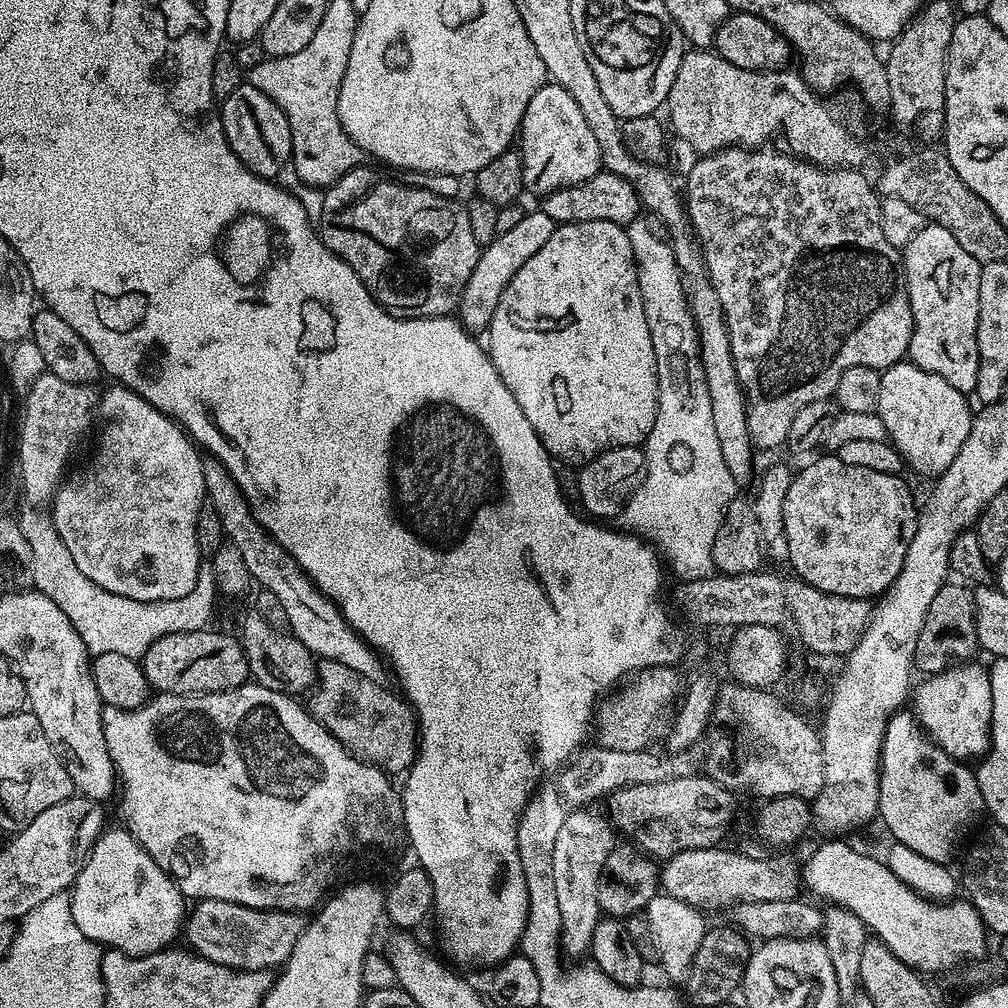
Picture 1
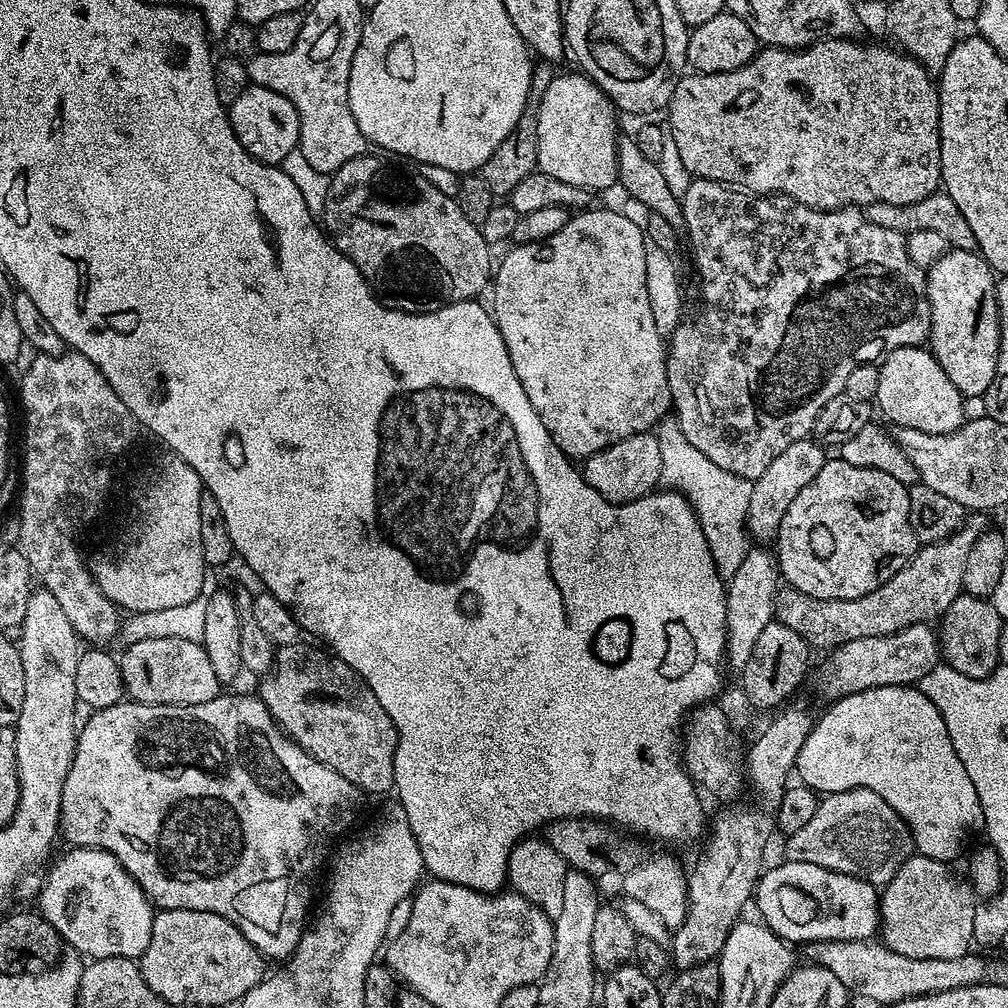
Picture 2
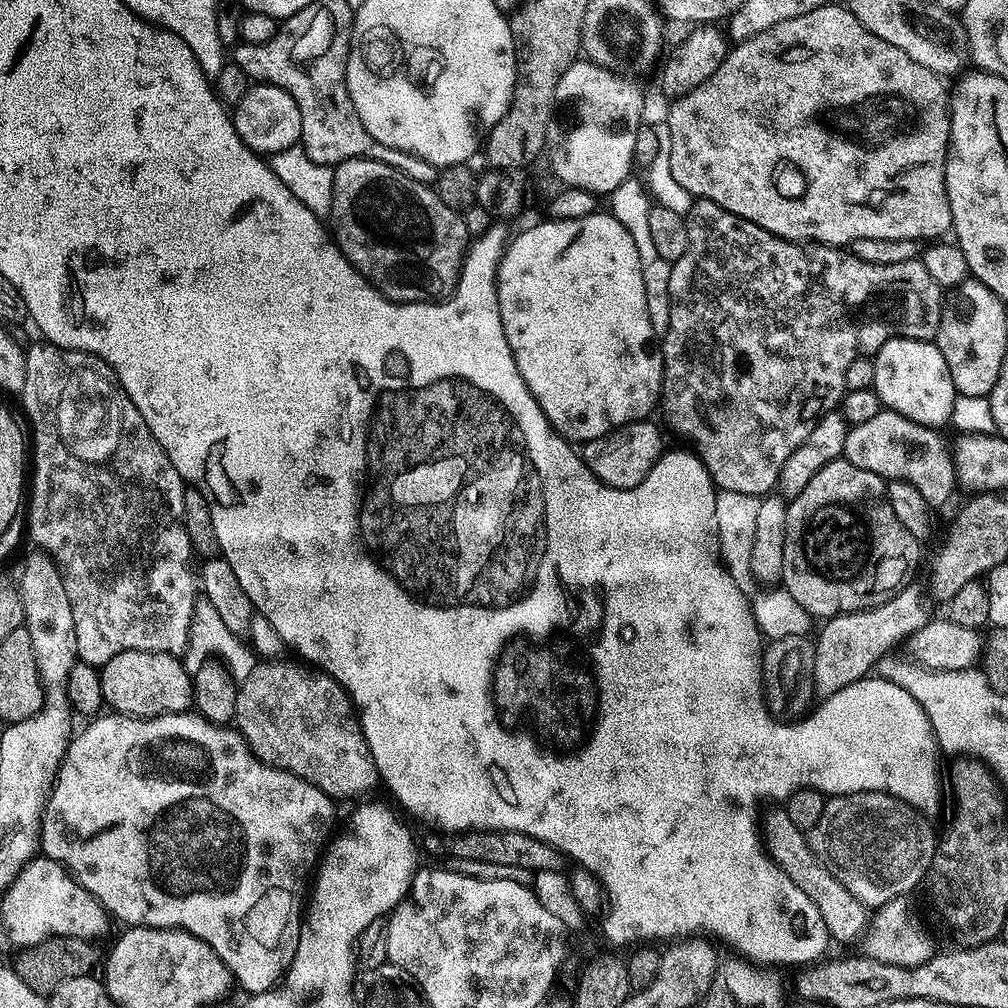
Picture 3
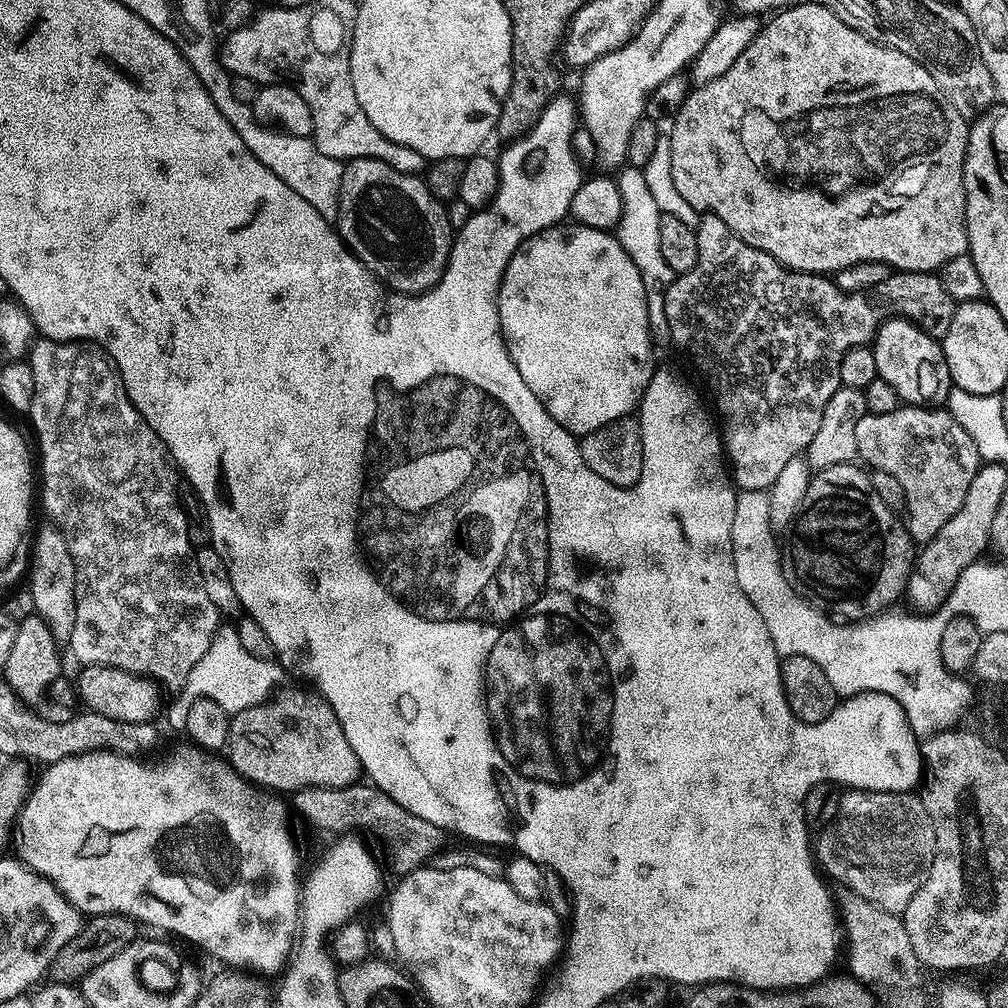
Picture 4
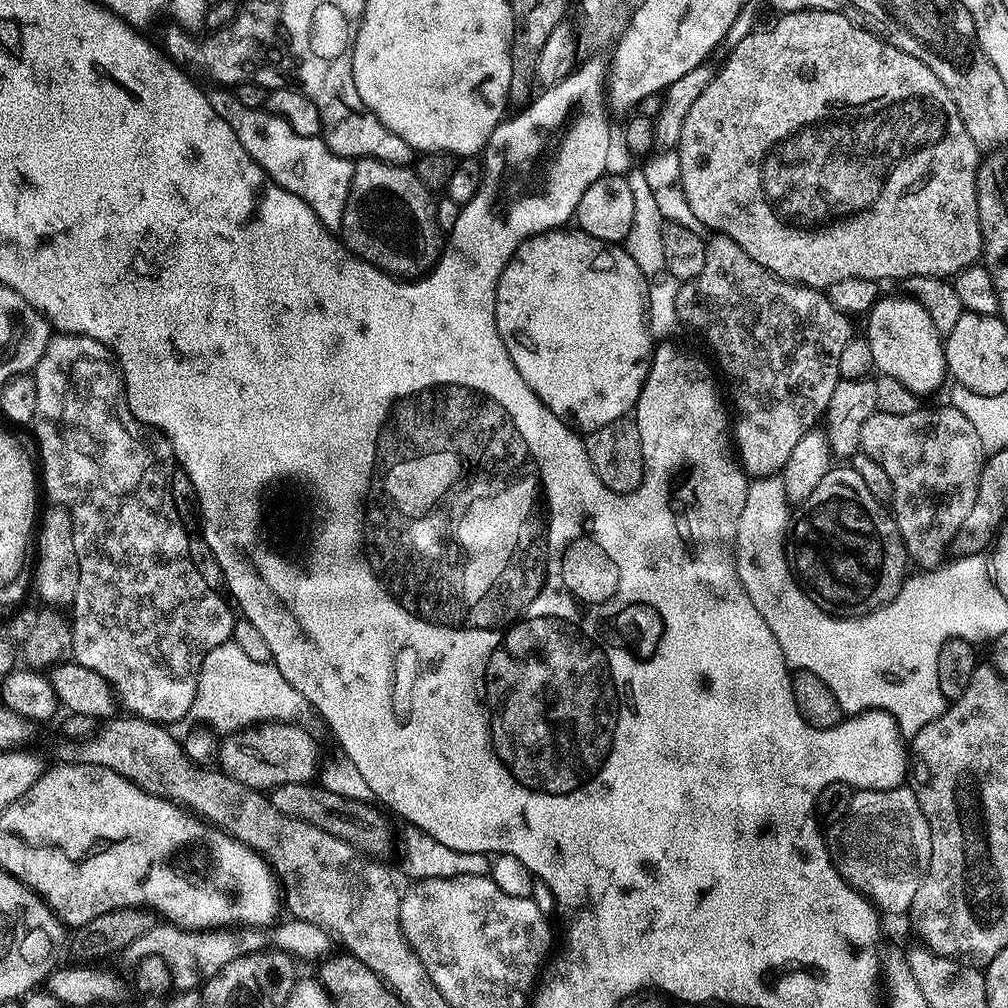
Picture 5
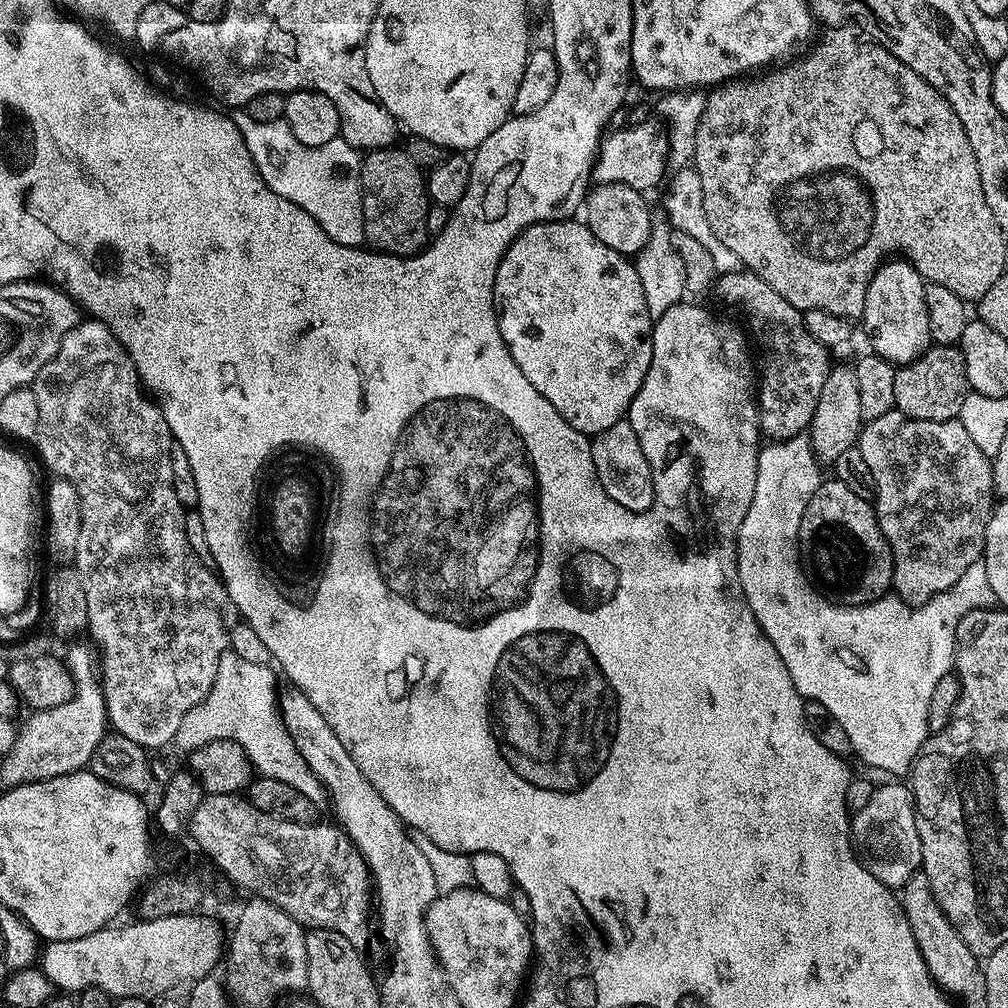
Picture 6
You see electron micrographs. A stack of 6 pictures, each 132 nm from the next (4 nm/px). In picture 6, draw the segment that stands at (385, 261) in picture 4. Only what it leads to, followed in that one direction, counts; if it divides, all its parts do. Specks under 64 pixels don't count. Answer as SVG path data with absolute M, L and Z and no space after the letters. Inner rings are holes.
M403 147L377 148L363 157L360 166L362 186L362 214L364 215L364 238L369 249L388 252L392 256L414 256L423 252L430 240L426 226L429 198L425 173L414 162L410 162Z

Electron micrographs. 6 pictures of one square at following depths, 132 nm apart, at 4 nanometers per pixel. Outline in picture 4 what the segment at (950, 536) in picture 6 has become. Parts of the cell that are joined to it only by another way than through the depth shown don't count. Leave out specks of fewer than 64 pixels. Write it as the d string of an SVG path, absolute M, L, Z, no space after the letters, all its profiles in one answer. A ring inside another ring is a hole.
M898 406L886 414L867 413L858 422L854 438L858 441L857 457L861 461L864 459L863 463L869 469L885 472L904 491L909 516L906 527L916 542L932 540L934 534L938 534L954 514L958 514L958 506L966 502L966 490L970 490L970 482L974 482L974 474L982 466L970 434L966 434L966 430L962 430L962 426L958 426L950 413L940 406Z

